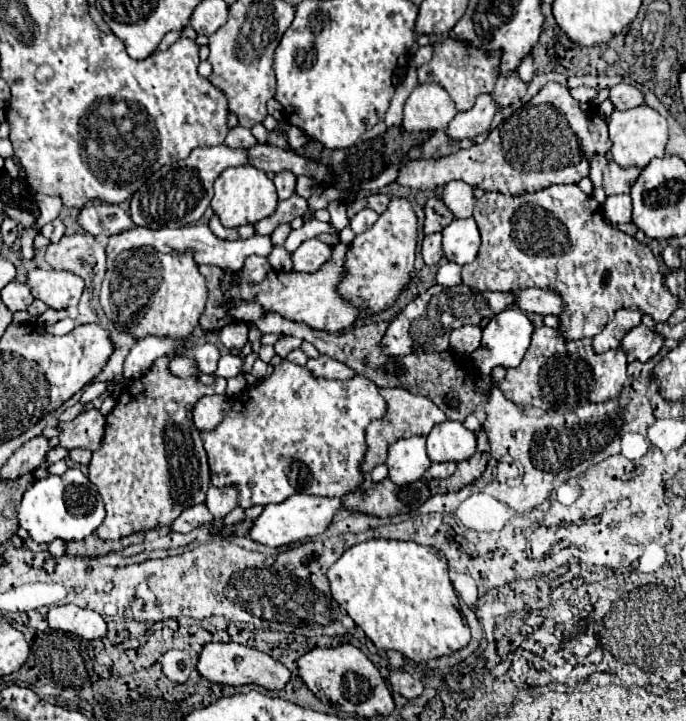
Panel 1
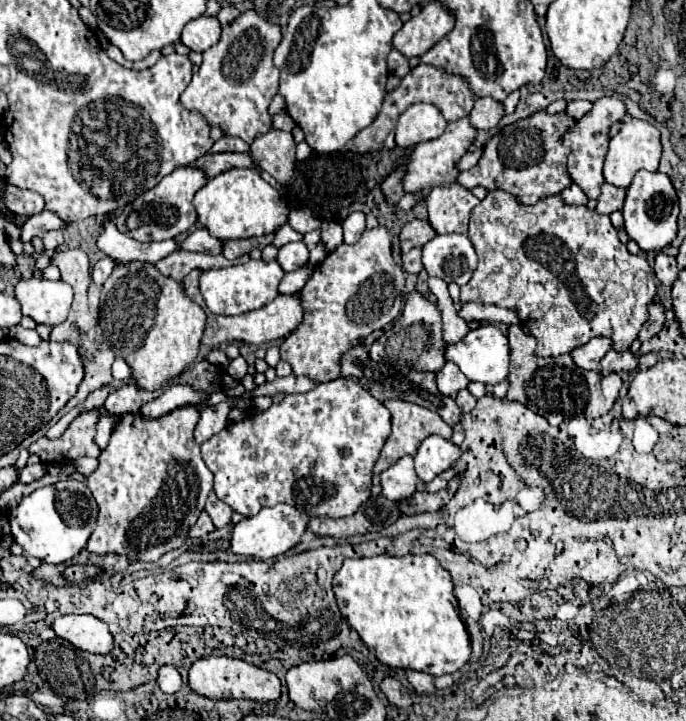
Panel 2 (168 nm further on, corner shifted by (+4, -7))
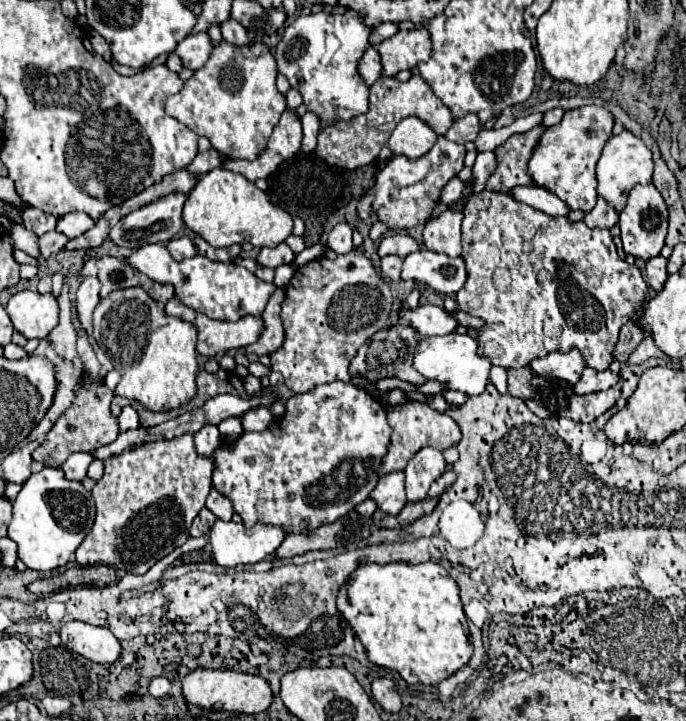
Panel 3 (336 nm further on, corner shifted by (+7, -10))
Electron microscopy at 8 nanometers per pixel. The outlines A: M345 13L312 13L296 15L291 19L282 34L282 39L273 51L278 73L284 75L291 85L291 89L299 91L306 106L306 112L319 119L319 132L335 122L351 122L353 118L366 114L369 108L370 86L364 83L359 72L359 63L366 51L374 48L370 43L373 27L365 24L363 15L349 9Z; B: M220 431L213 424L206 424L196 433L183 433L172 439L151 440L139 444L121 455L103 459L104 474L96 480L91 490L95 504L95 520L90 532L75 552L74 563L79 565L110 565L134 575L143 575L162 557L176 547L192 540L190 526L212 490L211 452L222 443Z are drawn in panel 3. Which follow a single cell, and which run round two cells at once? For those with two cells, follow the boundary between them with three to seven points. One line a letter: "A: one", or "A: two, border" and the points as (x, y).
A: one
B: two, border (193, 434), (192, 439), (195, 448), (201, 454), (210, 458)

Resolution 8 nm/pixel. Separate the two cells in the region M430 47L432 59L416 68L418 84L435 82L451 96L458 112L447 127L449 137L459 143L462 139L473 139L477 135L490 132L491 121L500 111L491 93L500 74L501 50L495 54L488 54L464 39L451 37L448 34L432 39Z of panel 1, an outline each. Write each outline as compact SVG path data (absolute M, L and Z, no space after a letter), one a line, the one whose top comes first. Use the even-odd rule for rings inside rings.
M448 34L432 39L430 47L432 48L432 59L416 68L418 84L435 82L441 85L451 96L458 112L471 109L477 96L493 92L500 74L501 50L495 54L488 54L483 49L470 45L464 39L451 37Z
M491 93L477 96L473 107L468 111L457 112L447 127L449 137L455 142L463 139L473 139L477 135L490 132L491 121L500 111Z

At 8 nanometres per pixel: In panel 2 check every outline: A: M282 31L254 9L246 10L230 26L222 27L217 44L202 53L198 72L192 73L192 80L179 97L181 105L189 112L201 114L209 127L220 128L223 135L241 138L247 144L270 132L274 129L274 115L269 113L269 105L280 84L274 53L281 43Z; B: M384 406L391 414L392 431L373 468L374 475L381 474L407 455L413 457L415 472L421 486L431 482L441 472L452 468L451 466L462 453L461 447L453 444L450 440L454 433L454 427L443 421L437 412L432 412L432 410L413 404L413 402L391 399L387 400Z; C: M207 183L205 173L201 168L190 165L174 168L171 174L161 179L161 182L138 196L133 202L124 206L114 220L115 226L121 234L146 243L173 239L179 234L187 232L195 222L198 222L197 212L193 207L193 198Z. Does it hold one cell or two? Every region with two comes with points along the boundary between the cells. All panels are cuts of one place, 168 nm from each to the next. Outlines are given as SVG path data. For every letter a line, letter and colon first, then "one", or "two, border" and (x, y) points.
A: one
B: two, border (449, 439), (437, 434), (429, 435), (418, 446), (413, 457)
C: one

